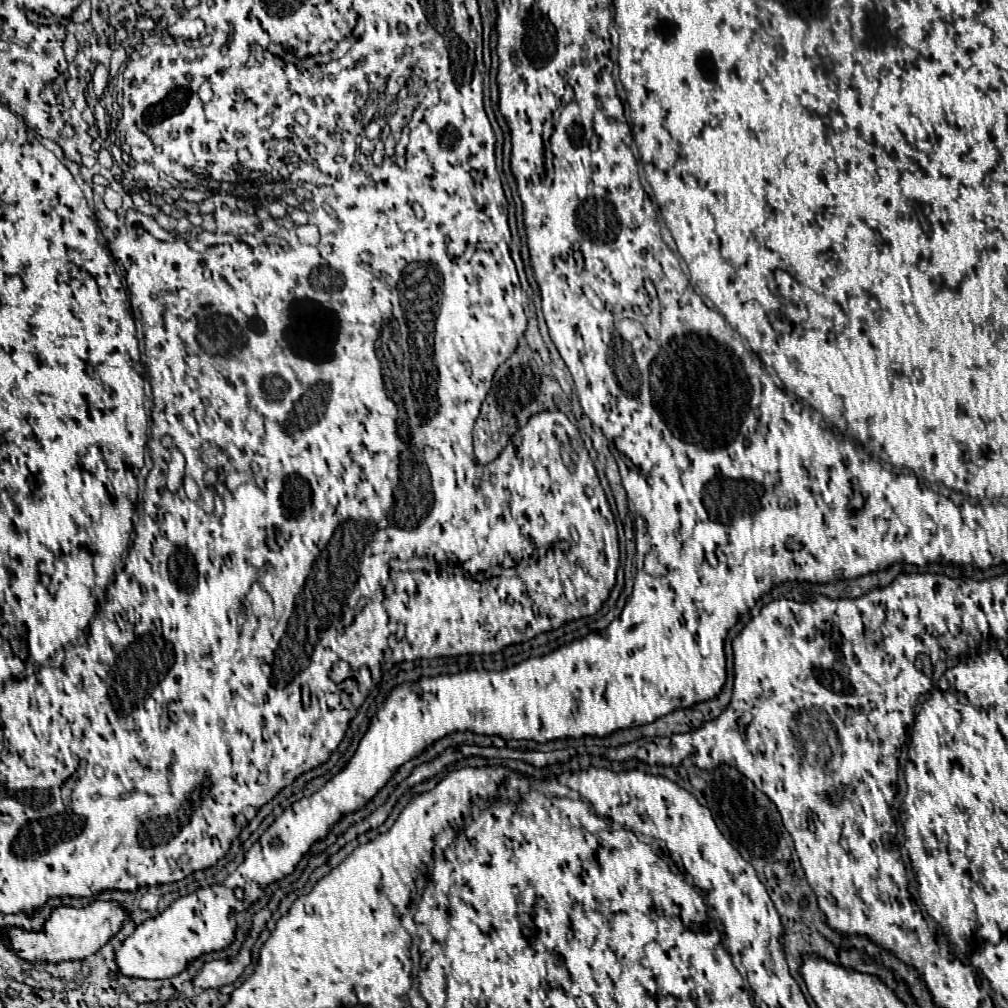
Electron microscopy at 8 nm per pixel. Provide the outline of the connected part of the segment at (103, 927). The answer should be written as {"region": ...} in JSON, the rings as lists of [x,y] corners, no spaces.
{"region":[[[95,900],[85,908],[59,906],[45,920],[41,930],[25,930],[17,926],[9,926],[1,930],[1,938],[7,940],[9,950],[13,950],[21,960],[27,962],[69,962],[69,960],[85,960],[93,956],[105,942],[109,942],[127,920],[129,912],[115,900],[103,902]]]}

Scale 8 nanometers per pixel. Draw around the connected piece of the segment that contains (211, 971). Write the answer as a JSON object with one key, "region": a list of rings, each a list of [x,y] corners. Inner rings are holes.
{"region":[[[211,960],[205,962],[199,974],[193,978],[195,988],[219,988],[233,984],[243,974],[243,962],[237,960]]]}

